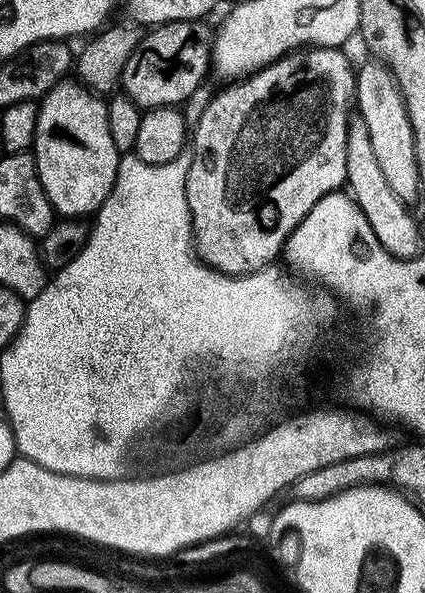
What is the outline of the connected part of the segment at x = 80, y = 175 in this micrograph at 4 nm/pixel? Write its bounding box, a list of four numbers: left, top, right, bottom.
[31,82,123,220]

